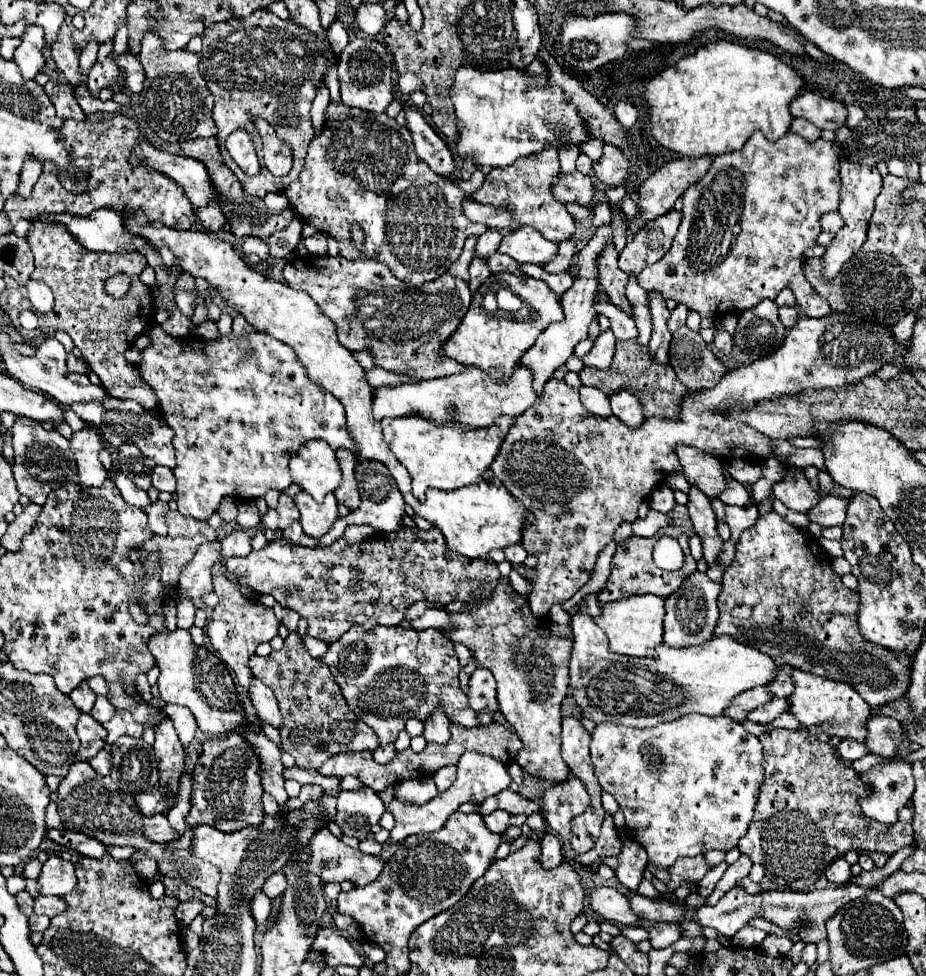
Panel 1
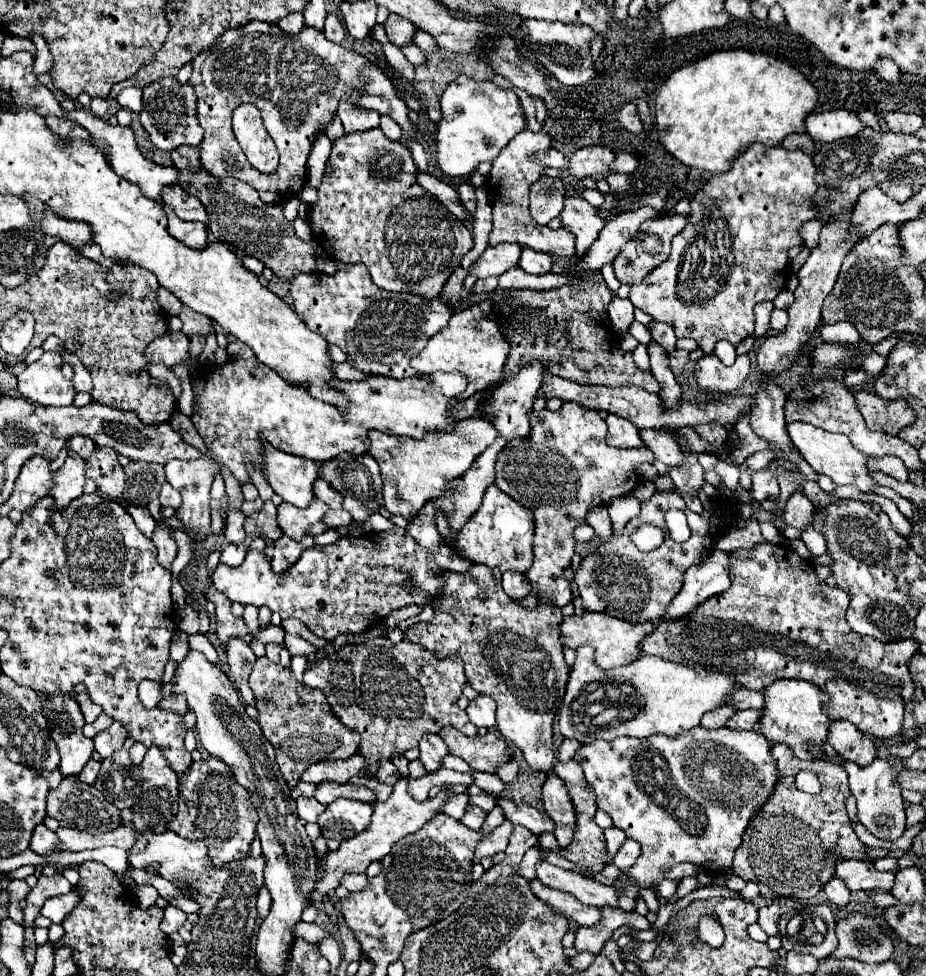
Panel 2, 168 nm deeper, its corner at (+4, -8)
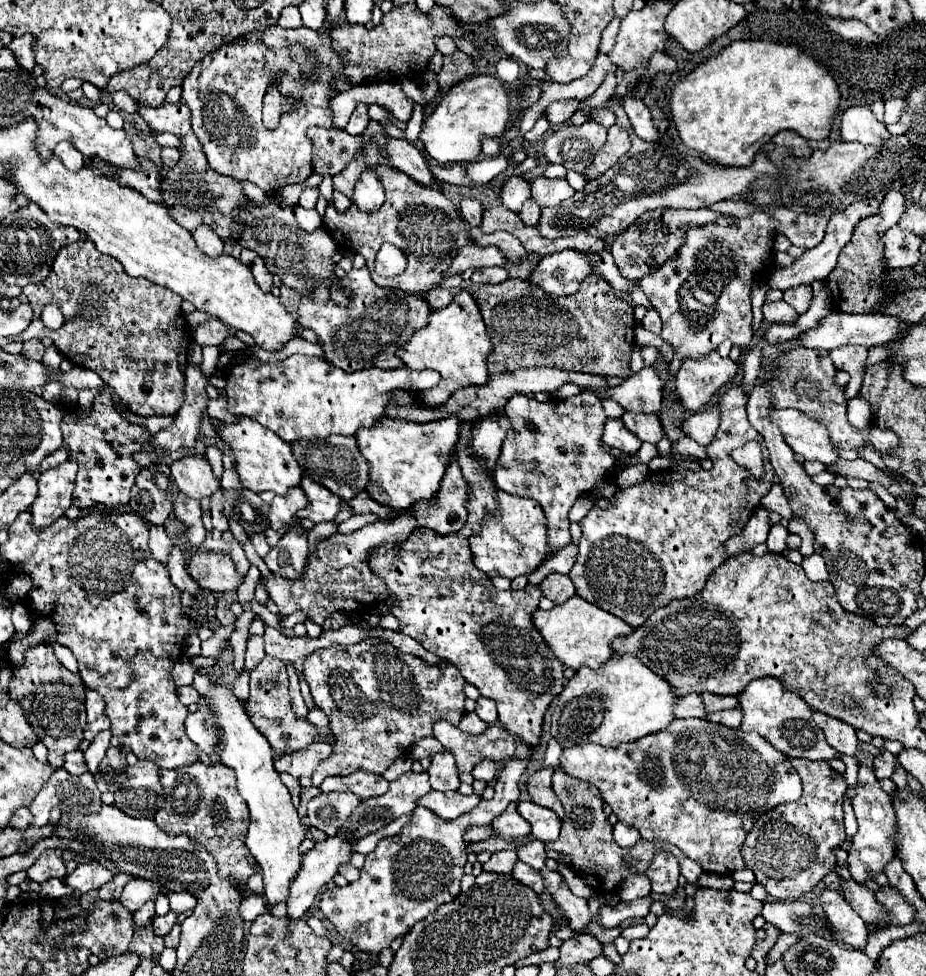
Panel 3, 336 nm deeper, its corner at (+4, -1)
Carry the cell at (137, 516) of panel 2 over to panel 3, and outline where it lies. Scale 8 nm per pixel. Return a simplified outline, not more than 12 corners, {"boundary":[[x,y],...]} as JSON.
{"boundary":[[149,526],[149,548],[153,558],[165,564],[171,538],[165,528]]}

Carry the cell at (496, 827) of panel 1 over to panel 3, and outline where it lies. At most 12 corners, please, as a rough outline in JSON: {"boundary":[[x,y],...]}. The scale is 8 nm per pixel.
{"boundary":[[427,792],[419,806],[445,820],[467,814],[481,796]]}

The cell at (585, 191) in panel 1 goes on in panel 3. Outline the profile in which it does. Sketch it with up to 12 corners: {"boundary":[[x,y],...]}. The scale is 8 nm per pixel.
{"boundary":[[529,198],[519,218],[525,224],[537,224],[541,218],[541,206]]}

